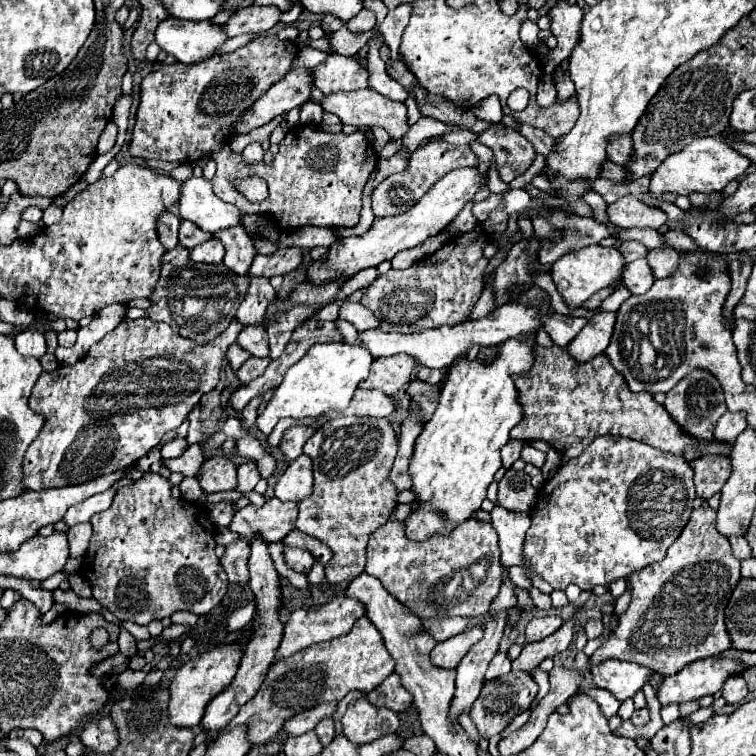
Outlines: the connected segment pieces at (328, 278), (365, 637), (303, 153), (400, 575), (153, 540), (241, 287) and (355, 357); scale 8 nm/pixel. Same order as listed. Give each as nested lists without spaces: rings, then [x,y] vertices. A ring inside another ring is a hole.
[[[461,168],[445,174],[441,180],[437,180],[435,186],[427,190],[427,194],[415,204],[415,208],[399,216],[375,218],[371,228],[363,236],[347,236],[333,242],[327,250],[327,256],[309,266],[307,280],[313,284],[329,284],[339,276],[349,280],[357,272],[371,266],[379,266],[381,262],[391,260],[397,252],[425,242],[429,236],[443,232],[449,226],[449,222],[461,212],[461,208],[477,194],[477,190],[485,186],[485,182],[487,182],[487,176],[481,176],[477,168]]]
[[[359,618],[349,634],[313,644],[289,658],[277,660],[261,684],[255,698],[251,698],[239,714],[231,720],[231,724],[225,730],[231,730],[231,726],[249,726],[249,740],[259,746],[273,740],[273,736],[279,734],[281,724],[289,720],[295,712],[303,712],[307,708],[313,708],[319,702],[339,702],[345,698],[347,692],[359,690],[359,692],[371,692],[377,688],[391,672],[395,670],[395,662],[389,656],[379,630],[371,624],[369,618]]]
[[[303,124],[293,126],[285,134],[269,166],[263,162],[243,166],[241,152],[233,152],[229,144],[213,152],[211,158],[217,162],[213,192],[225,202],[235,204],[241,212],[271,216],[281,230],[297,230],[303,226],[355,226],[359,222],[363,186],[379,160],[363,132],[327,134],[315,126],[307,128]],[[253,174],[269,182],[269,198],[259,204],[243,198],[231,184],[233,178],[247,178]]]
[[[389,520],[369,538],[365,572],[379,578],[387,592],[421,620],[483,616],[503,580],[497,536],[491,524],[479,520],[467,520],[451,536],[427,542],[407,542],[403,522]]]
[[[147,472],[145,478],[137,480],[133,486],[121,488],[111,508],[91,518],[91,526],[93,536],[83,558],[81,574],[91,584],[95,600],[117,620],[147,626],[151,620],[171,618],[171,614],[179,610],[203,616],[223,600],[229,582],[223,568],[219,568],[219,558],[215,556],[215,528],[201,504],[175,500],[171,496],[171,484],[167,478]]]
[[[175,246],[173,250],[165,250],[161,258],[161,276],[159,282],[149,296],[151,306],[147,308],[147,316],[155,322],[169,324],[179,336],[193,340],[195,344],[207,344],[215,340],[235,318],[235,312],[239,304],[243,302],[249,278],[237,276],[223,264],[197,264],[189,258],[189,250],[183,246]],[[193,300],[201,300],[201,306],[195,306],[195,310],[201,310],[201,314],[183,314],[183,304]]]
[[[347,342],[311,346],[309,352],[287,370],[285,380],[273,392],[267,408],[263,410],[263,414],[257,416],[257,424],[255,424],[257,430],[263,436],[269,436],[281,418],[301,420],[307,416],[311,418],[321,416],[329,410],[347,408],[359,382],[369,376],[371,364],[373,364],[373,356],[361,346],[351,346]]]

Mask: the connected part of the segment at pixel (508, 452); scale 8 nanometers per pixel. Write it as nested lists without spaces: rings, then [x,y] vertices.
[[[509,440],[503,448],[501,448],[501,456],[503,456],[503,468],[511,468],[511,464],[519,458],[521,454],[521,448],[523,448],[523,442],[519,440]]]

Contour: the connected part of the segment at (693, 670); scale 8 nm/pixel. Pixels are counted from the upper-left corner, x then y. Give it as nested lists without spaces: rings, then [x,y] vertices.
[[[737,658],[697,660],[695,664],[689,664],[687,668],[683,668],[683,672],[663,678],[657,698],[661,706],[673,704],[673,702],[681,704],[689,700],[699,700],[701,696],[719,692],[729,676],[743,674],[747,668],[749,666]]]

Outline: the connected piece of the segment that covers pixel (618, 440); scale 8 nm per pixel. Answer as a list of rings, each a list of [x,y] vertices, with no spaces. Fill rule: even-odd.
[[[599,436],[595,438],[589,448],[569,460],[567,464],[563,464],[557,474],[547,480],[539,492],[539,498],[537,498],[537,504],[535,508],[531,510],[531,528],[527,532],[527,540],[525,540],[525,560],[529,564],[531,570],[539,572],[555,590],[565,590],[569,584],[577,584],[581,590],[593,590],[597,584],[601,586],[607,586],[611,584],[613,580],[617,578],[625,578],[629,576],[631,572],[635,570],[641,570],[653,562],[661,562],[667,554],[667,548],[677,540],[677,536],[681,534],[681,530],[685,528],[689,516],[691,516],[691,510],[693,510],[693,500],[695,500],[695,484],[693,484],[693,472],[691,472],[691,466],[681,458],[681,456],[675,456],[671,452],[663,452],[663,450],[655,450],[643,442],[637,442],[637,440],[627,440],[627,438],[621,438],[621,436]]]

